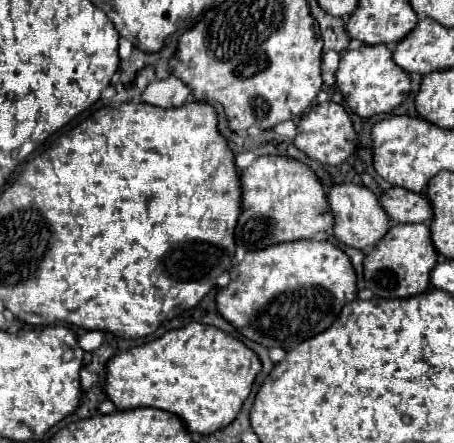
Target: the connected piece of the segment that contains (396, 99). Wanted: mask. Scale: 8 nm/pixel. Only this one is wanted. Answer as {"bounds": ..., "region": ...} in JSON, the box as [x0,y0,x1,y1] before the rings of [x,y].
{"bounds":[335,44,411,118],"region":[[[363,44],[357,50],[341,52],[341,62],[335,72],[335,78],[349,108],[363,118],[395,110],[399,104],[405,102],[405,98],[411,92],[409,74],[395,64],[393,52],[385,44],[379,44],[379,46]]]}

